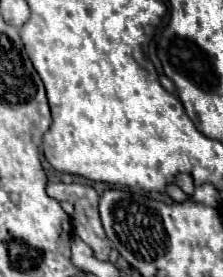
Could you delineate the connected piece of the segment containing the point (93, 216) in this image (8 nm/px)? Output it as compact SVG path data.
M49 183L47 195L57 201L71 201L75 212L72 215L74 234L79 236L91 249L93 255L101 261L107 261L111 251L111 241L105 237L105 231L99 217L99 195L91 185Z

